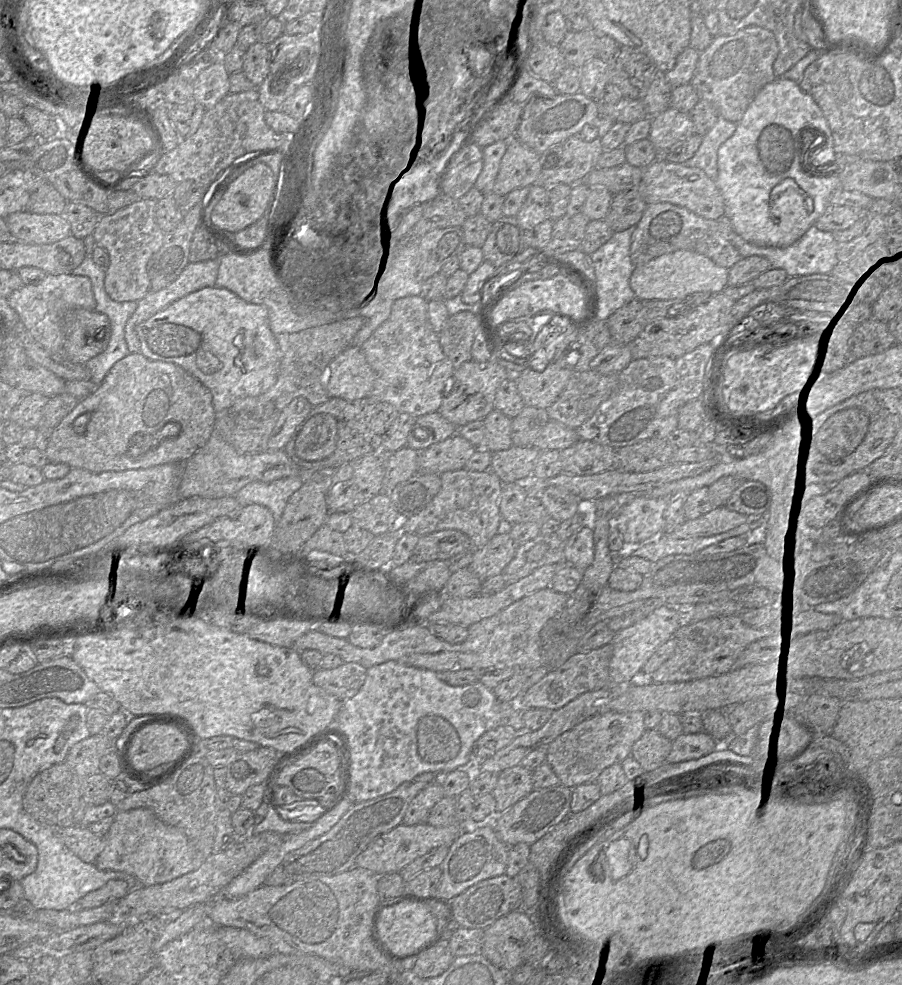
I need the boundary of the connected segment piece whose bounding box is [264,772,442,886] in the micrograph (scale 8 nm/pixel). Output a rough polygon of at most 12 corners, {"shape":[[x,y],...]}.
{"shape":[[425,772],[354,803],[327,833],[287,854],[264,885],[284,886],[357,867],[402,824]]}

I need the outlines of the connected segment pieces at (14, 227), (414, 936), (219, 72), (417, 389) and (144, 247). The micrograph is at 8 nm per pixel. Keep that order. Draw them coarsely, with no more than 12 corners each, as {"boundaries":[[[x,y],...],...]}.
{"boundaries":[[[62,214],[6,218],[15,240],[48,244],[71,235]],[[424,905],[380,906],[378,938],[396,954],[437,935]],[[221,57],[192,83],[193,98],[206,109],[229,92]],[[420,295],[398,299],[362,344],[371,395],[438,412],[455,367]],[[157,200],[103,214],[92,236],[109,254],[117,302],[150,292],[147,264],[163,244]]]}

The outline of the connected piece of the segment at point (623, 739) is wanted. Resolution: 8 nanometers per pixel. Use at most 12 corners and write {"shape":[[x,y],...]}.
{"shape":[[641,711],[603,712],[547,746],[573,789],[631,755]]}

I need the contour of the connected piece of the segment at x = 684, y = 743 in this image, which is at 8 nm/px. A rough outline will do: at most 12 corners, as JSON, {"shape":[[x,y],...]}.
{"shape":[[705,731],[681,733],[666,763],[679,763],[715,751]]}

